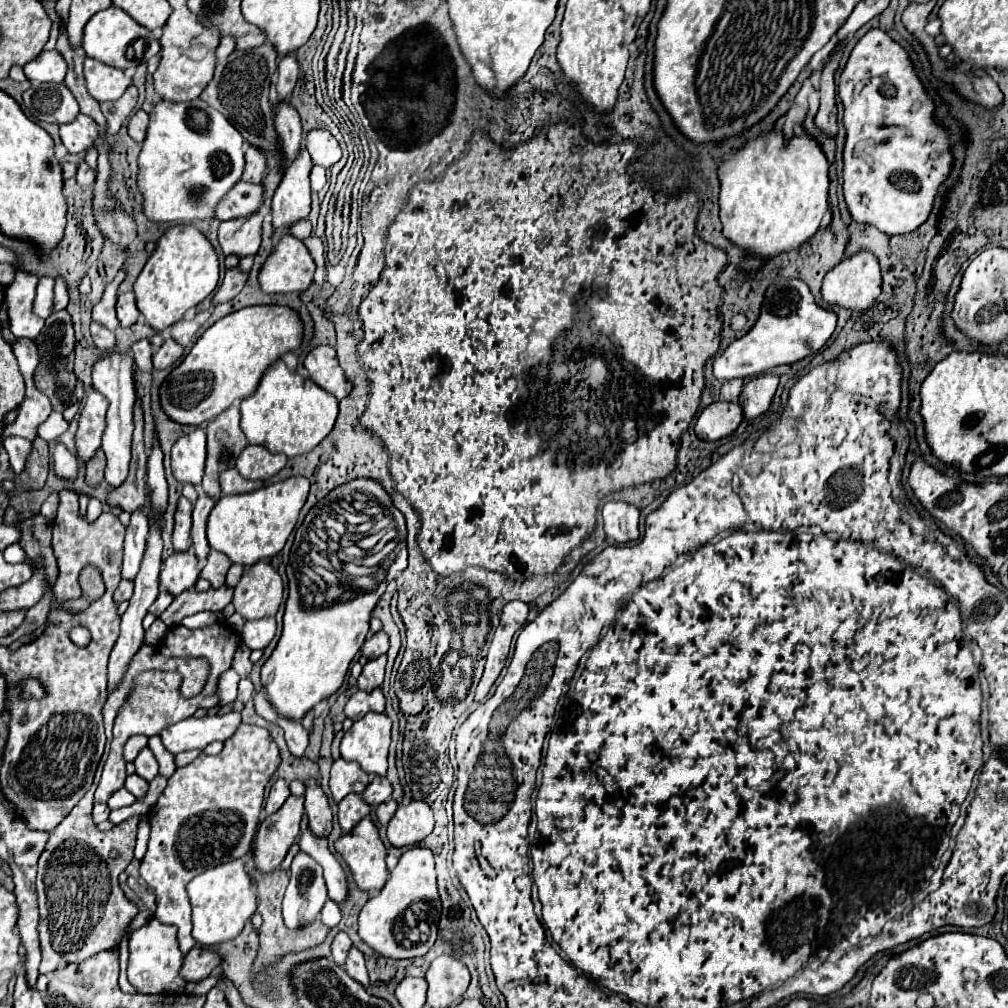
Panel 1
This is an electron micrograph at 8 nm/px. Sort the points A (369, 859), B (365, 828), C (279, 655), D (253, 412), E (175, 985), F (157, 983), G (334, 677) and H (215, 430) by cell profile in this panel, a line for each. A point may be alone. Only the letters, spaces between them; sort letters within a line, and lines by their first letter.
A B
C G
D
E F
H

